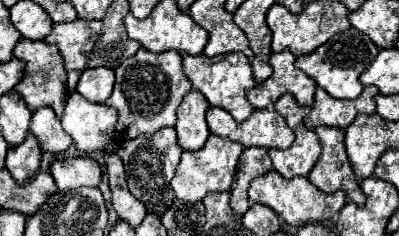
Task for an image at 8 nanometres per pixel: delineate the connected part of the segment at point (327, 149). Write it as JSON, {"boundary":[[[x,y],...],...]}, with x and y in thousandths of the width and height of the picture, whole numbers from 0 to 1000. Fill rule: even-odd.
{"boundary":[[[792,538],[787,555],[802,589],[807,657],[777,733],[777,767],[812,818],[857,801],[877,852],[887,852],[892,869],[912,869],[917,826],[907,818],[877,708],[862,614],[862,555],[847,538]]]}

